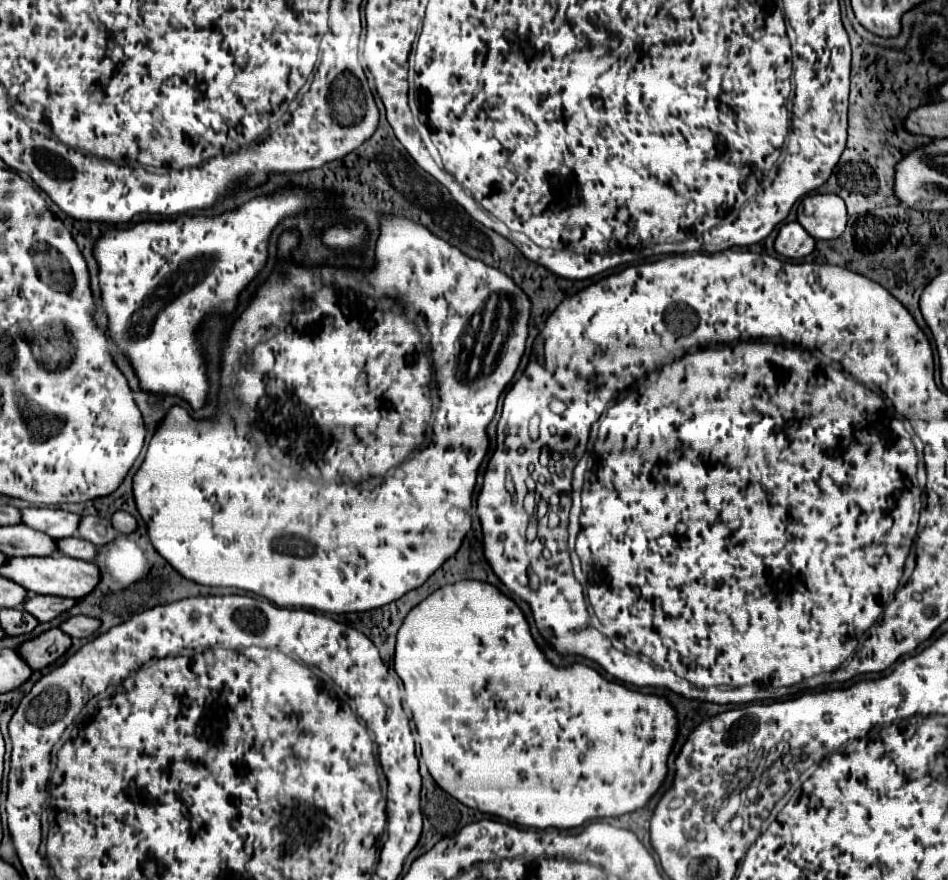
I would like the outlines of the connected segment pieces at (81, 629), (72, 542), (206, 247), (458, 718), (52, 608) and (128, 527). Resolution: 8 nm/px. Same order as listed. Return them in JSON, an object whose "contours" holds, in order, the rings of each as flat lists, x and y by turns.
{"contours":[[[72,616,68,620,64,620,58,628,72,636,72,638,88,638,96,632,96,628,100,626,100,622,96,618,90,618,90,616]],[[78,536,56,540,56,546,60,554,70,558,80,558,80,560,94,560,98,554,98,548,94,548,88,540,82,540]],[[288,188,270,198,254,198,240,210,222,216,180,216,172,222,140,222,128,230,110,230,96,242,94,256,100,266,102,306,112,322,114,344,130,356,144,390,182,396,194,410,204,404,208,380,204,374,204,360,194,340,196,326,208,312,232,312,236,308,238,294,256,278,266,262,268,236,278,220,296,216,304,208,320,202,322,196,322,192,306,194,302,188]],[[454,582,450,586,438,588,418,606,414,606,396,634,394,670,404,682,406,694,403,705,410,711,411,721,415,724,416,739,422,748,422,758,432,778,444,792,448,792,468,808,498,816,502,820,526,828,572,830,588,820,614,818,644,808,668,776,668,756,678,738,678,714,670,700,660,694,644,694,638,690,630,690,620,682,604,678,598,670,588,664,574,662,568,666,554,666,550,660,546,660,544,650,536,644,534,636,530,634,530,624,518,604,488,582]],[[30,594,26,598,24,610,30,612,40,622,48,622,48,620,54,620,56,616,60,616,62,612,70,610,74,604,76,604,76,600,72,600,72,598,62,598,62,596,34,596,34,594]],[[122,510,114,512,114,514,110,516,110,522,112,522,112,526,114,526,118,532,130,534,130,532,136,530,136,520,134,520,128,512,122,512]]]}

